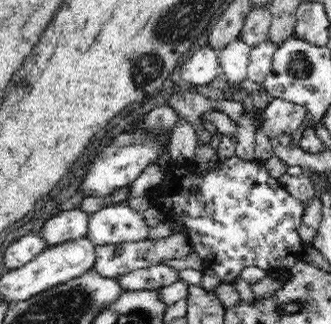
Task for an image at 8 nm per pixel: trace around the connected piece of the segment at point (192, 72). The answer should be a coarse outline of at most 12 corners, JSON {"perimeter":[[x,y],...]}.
{"perimeter":[[202,47],[180,70],[182,83],[208,85],[221,75],[218,51]]}

